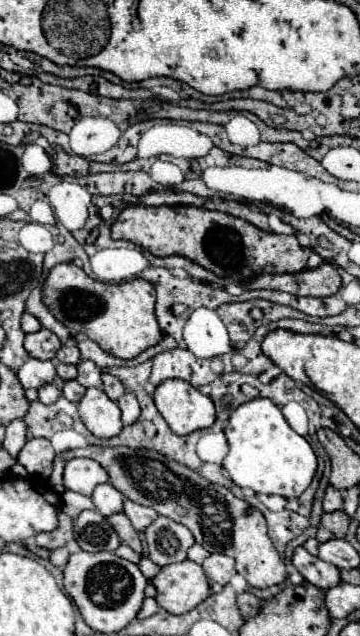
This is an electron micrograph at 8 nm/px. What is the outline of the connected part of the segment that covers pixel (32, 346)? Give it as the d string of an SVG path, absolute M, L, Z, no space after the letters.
M41 329L37 333L27 333L25 335L25 349L31 357L35 359L53 359L57 349L61 347L61 341L55 333L49 329Z

